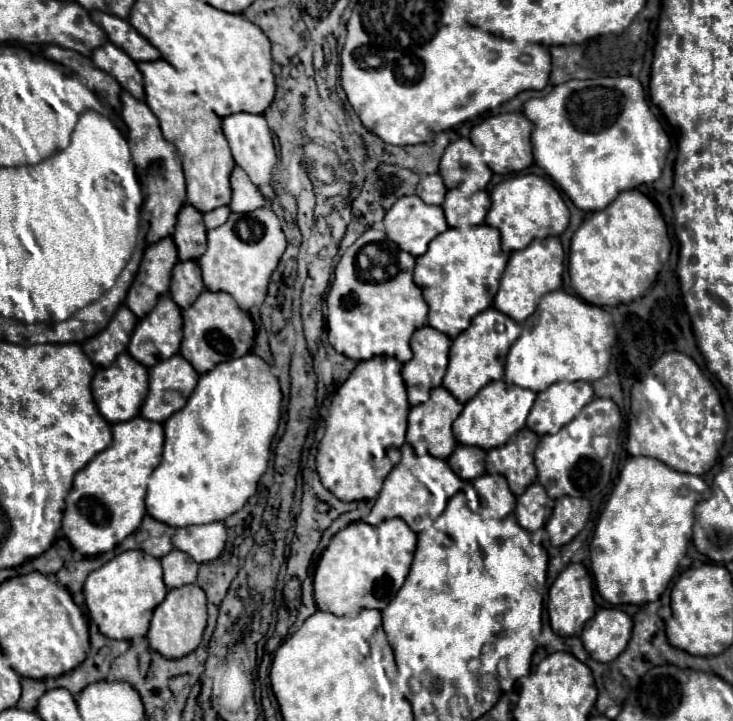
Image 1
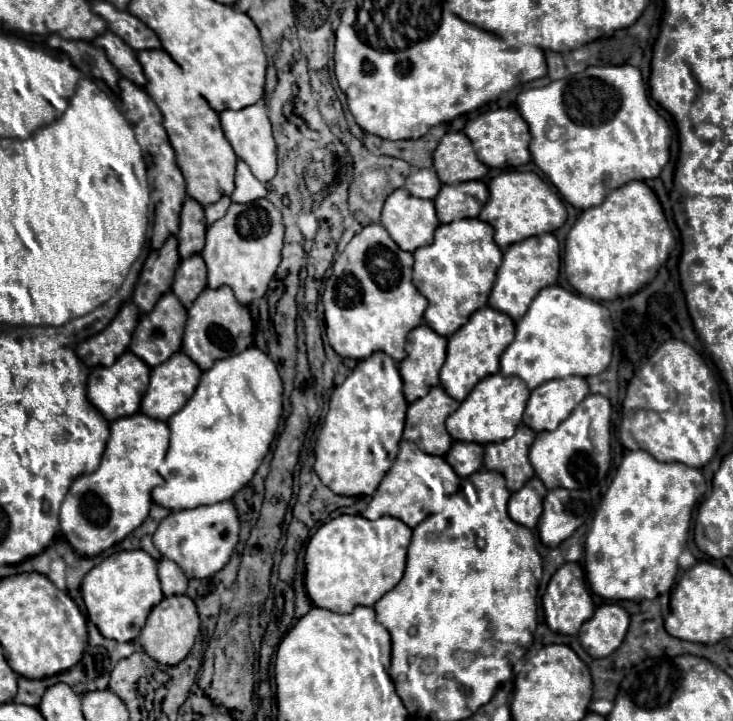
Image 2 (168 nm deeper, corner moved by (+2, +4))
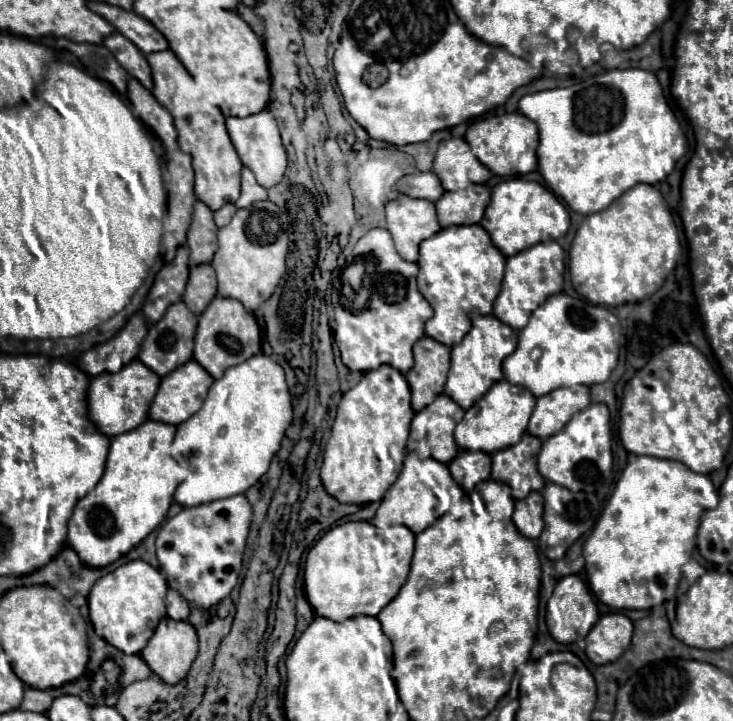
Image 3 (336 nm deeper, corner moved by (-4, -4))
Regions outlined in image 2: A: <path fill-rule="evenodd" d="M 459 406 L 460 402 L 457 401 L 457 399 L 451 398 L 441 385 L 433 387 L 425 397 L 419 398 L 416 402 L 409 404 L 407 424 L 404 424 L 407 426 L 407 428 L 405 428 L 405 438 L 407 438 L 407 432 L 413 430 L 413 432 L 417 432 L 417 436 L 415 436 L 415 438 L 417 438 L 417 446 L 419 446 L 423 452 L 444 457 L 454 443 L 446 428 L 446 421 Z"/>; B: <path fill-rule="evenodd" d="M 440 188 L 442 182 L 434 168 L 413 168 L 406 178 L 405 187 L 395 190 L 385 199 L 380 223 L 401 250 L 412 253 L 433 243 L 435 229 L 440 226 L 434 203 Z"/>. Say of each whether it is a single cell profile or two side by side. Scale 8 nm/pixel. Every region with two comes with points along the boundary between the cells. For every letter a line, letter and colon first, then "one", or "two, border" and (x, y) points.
A: one
B: two, border (403, 187), (417, 197), (433, 200)

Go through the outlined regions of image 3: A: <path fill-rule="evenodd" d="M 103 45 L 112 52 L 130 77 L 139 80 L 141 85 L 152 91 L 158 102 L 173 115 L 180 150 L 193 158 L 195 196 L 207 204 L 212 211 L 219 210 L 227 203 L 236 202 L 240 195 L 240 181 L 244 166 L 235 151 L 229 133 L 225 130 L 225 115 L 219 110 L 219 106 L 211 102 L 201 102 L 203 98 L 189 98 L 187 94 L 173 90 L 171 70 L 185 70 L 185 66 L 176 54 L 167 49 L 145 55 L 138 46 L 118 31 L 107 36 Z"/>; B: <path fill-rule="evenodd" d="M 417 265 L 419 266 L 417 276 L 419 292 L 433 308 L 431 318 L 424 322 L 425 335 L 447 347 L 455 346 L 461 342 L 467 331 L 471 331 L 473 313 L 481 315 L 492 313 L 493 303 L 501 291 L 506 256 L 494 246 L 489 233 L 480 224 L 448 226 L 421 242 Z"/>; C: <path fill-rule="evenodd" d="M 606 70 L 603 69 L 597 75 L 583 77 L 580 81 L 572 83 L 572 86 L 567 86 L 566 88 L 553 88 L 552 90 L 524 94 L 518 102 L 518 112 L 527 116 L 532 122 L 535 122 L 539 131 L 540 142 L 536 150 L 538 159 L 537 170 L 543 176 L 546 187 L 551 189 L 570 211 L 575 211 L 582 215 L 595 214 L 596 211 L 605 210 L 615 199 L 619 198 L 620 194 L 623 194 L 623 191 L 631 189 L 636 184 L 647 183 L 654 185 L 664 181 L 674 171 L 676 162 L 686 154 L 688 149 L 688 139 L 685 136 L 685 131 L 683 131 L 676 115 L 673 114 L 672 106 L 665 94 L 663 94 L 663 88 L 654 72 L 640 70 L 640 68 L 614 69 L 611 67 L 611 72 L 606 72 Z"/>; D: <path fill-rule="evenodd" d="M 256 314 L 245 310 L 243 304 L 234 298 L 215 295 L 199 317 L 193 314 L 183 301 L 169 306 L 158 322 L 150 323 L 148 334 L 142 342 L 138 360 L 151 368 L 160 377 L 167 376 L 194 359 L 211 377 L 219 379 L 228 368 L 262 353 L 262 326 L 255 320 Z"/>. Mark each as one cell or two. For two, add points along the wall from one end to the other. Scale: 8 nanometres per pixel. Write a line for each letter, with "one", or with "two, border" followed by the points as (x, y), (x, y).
A: two, border (146, 55), (145, 59), (150, 68), (153, 82), (152, 90)
B: one
C: one
D: two, border (198, 317), (193, 337), (193, 358)

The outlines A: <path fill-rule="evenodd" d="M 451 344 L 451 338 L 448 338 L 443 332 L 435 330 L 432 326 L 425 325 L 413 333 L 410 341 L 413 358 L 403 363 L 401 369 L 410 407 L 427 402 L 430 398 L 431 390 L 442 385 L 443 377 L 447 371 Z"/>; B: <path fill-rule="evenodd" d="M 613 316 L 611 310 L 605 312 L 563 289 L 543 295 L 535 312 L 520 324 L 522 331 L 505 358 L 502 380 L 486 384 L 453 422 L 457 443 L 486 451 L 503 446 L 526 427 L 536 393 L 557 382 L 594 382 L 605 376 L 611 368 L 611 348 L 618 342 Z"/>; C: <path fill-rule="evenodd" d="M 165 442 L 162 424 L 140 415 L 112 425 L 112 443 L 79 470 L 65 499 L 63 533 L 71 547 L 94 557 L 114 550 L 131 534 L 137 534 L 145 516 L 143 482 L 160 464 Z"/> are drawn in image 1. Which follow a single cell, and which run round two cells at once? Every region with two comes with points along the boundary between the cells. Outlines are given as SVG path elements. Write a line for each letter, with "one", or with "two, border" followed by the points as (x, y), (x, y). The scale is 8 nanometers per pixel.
A: one
B: two, border (502, 380), (504, 379), (523, 388), (531, 389), (535, 393)
C: one

